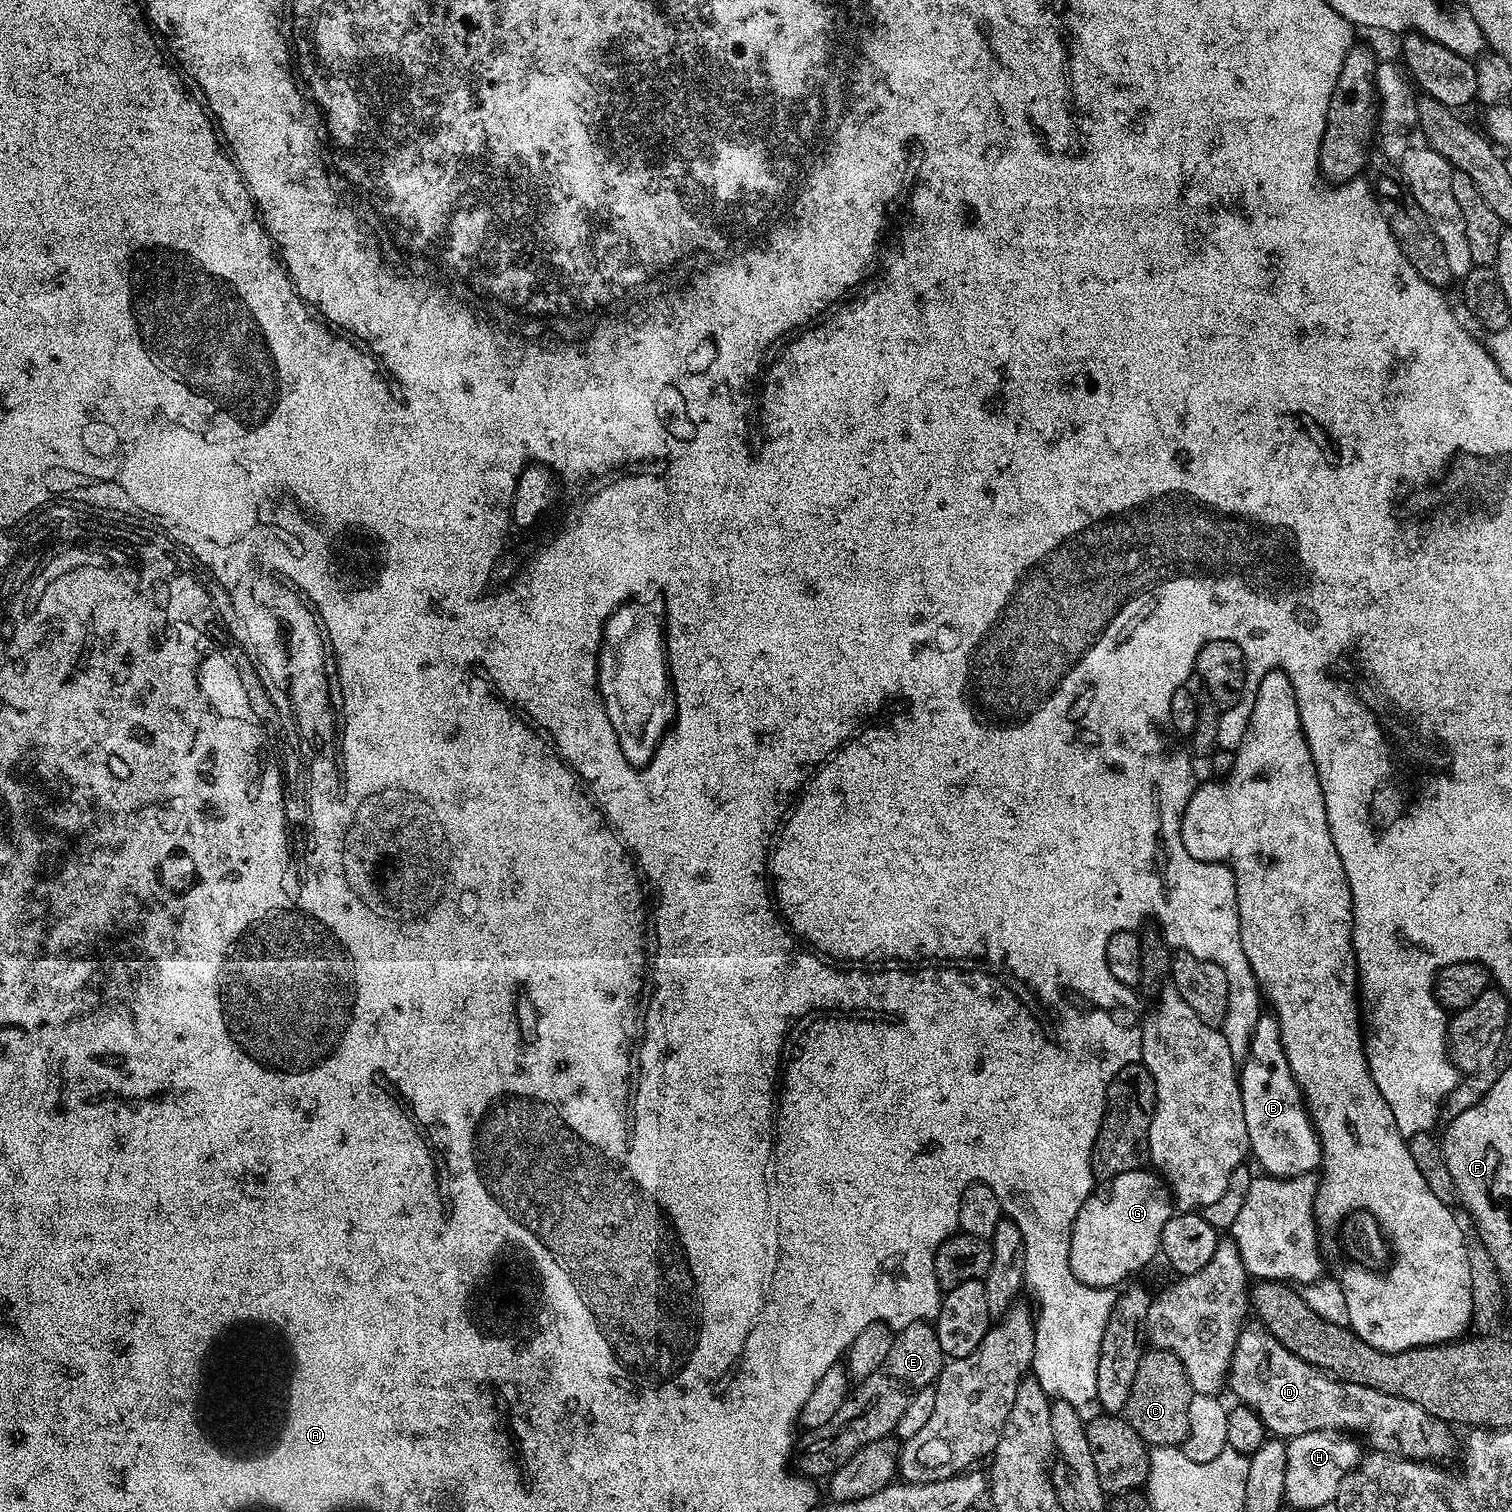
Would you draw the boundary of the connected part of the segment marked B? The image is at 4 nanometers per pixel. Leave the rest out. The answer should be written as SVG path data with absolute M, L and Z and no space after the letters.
M1262 1014L1258 1018L1258 1026L1254 1026L1248 1053L1238 1068L1238 1079L1242 1094L1242 1114L1246 1114L1246 1134L1251 1159L1256 1159L1264 1167L1261 1169L1272 1177L1294 1177L1300 1172L1317 1171L1320 1168L1320 1139L1312 1124L1312 1117L1308 1114L1304 1095L1290 1070L1290 1062L1286 1062L1280 1027L1275 1016Z

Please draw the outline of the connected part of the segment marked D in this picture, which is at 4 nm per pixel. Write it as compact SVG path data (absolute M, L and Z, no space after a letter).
M1263 1326L1245 1327L1240 1333L1240 1337L1236 1340L1236 1349L1232 1355L1232 1365L1228 1371L1228 1379L1226 1381L1227 1387L1232 1388L1232 1392L1237 1396L1239 1403L1243 1407L1250 1408L1258 1414L1258 1418L1264 1424L1265 1429L1273 1437L1276 1438L1291 1438L1293 1436L1301 1436L1307 1432L1338 1432L1341 1434L1357 1434L1361 1432L1362 1435L1368 1439L1368 1448L1374 1452L1385 1452L1388 1456L1405 1456L1408 1460L1422 1460L1425 1462L1440 1462L1443 1461L1443 1456L1448 1456L1452 1452L1452 1432L1449 1421L1440 1420L1436 1416L1430 1415L1422 1406L1418 1406L1414 1402L1410 1402L1406 1398L1398 1398L1394 1394L1382 1394L1382 1390L1370 1390L1370 1386L1358 1386L1354 1382L1346 1382L1345 1380L1337 1380L1334 1376L1329 1376L1319 1370L1313 1370L1308 1367L1306 1362L1302 1362L1302 1358L1298 1358L1294 1354L1290 1354L1290 1350L1286 1350L1286 1346L1282 1346L1278 1342L1278 1338L1274 1338L1268 1333L1267 1328Z

